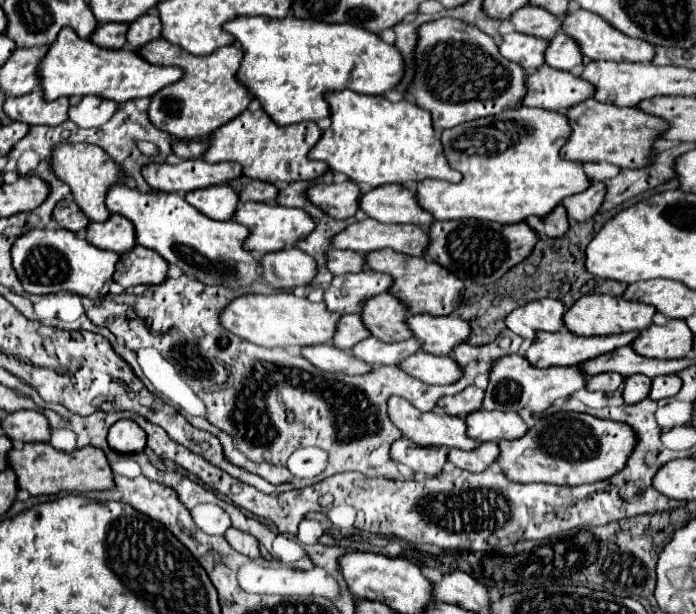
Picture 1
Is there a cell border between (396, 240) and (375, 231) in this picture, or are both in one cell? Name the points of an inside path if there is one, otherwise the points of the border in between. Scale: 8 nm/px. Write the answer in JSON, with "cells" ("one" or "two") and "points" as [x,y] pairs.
{"cells":"one","points":[[384,239]]}

